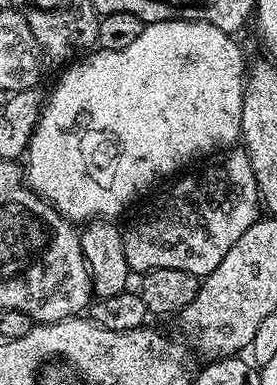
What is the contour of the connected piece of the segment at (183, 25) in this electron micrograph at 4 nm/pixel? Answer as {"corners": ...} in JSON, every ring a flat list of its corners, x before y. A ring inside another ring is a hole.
{"corners":[[170,19,146,24,141,35,137,37,137,41,130,42,125,49,116,51,95,49,84,54,78,61,72,62,54,80,54,82,56,81,55,88,52,89,51,95,49,91,46,96,35,131,31,135,30,143,27,144,25,152,25,160,27,159,25,182,27,186,38,193,42,199,52,203,65,218,71,220,72,224,83,225,88,221,99,220,111,221,116,218,114,215,121,214,142,191,149,190,158,179,182,172,184,170,182,167,186,163,191,163,194,159,201,158,202,155,211,155,214,151,222,152,224,149,234,148,241,139,239,126,243,108,243,85,249,71,248,60,243,60,243,51,235,39,238,38,225,37,225,33,212,23,202,23,192,19]]}

